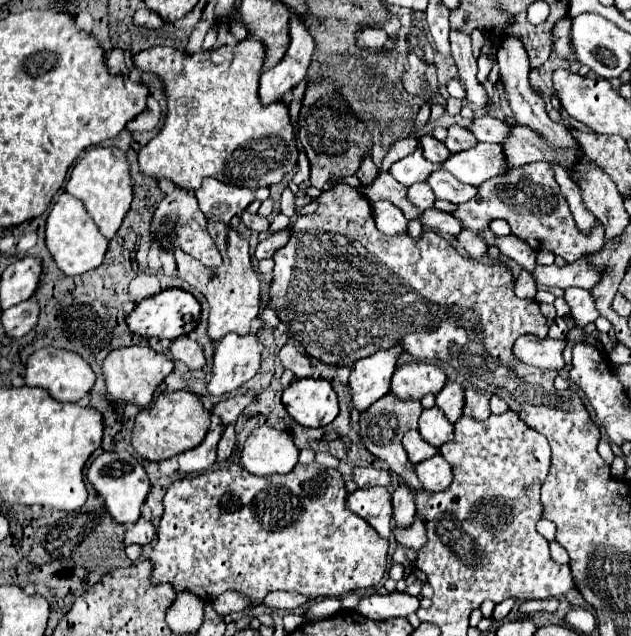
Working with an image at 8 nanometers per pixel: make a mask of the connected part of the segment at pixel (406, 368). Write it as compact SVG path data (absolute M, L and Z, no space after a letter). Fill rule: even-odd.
M432 363L400 365L392 377L390 391L400 399L422 399L426 393L438 393L446 383L446 373Z

